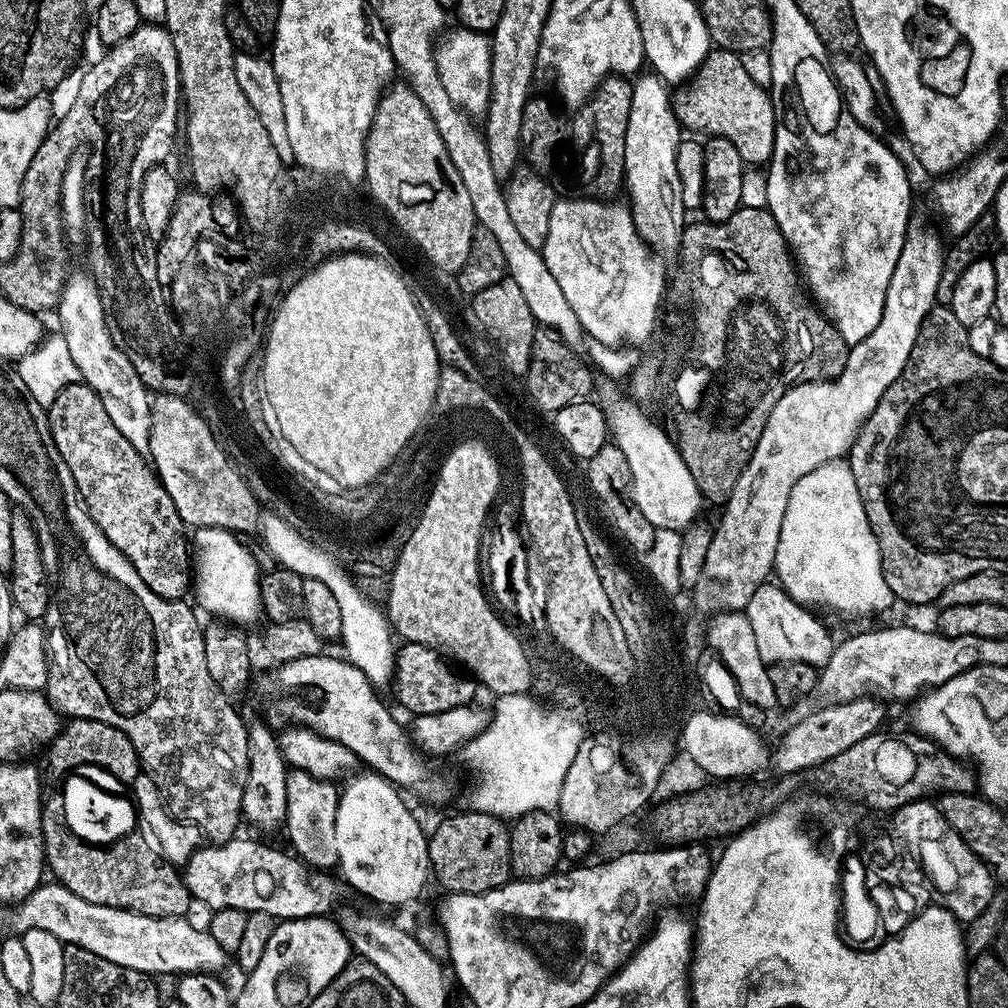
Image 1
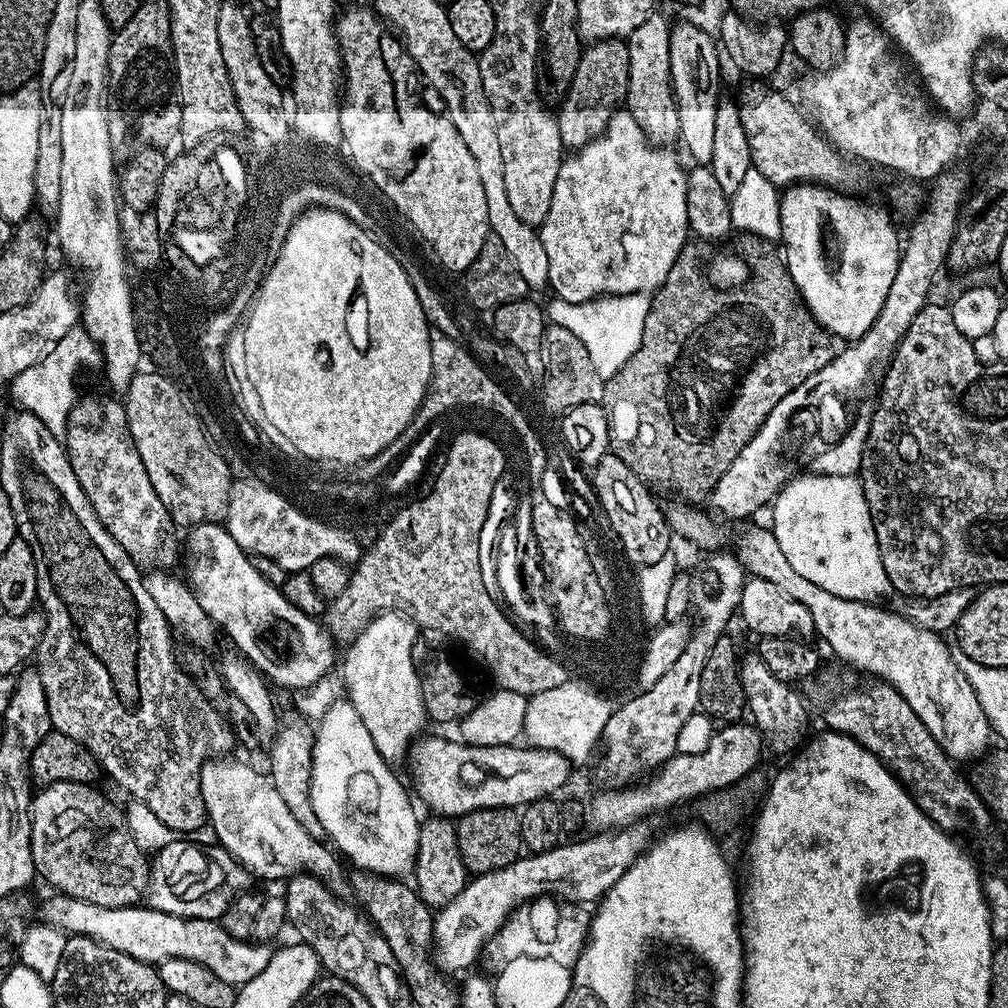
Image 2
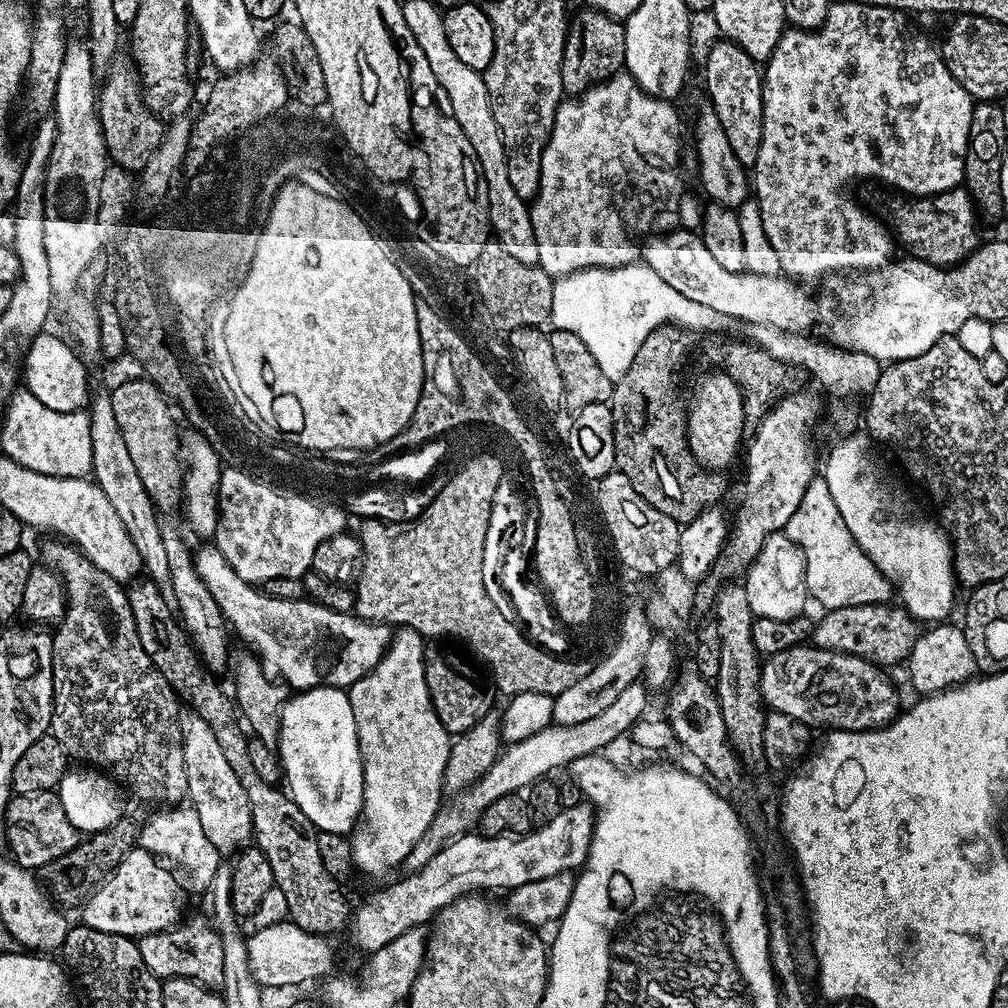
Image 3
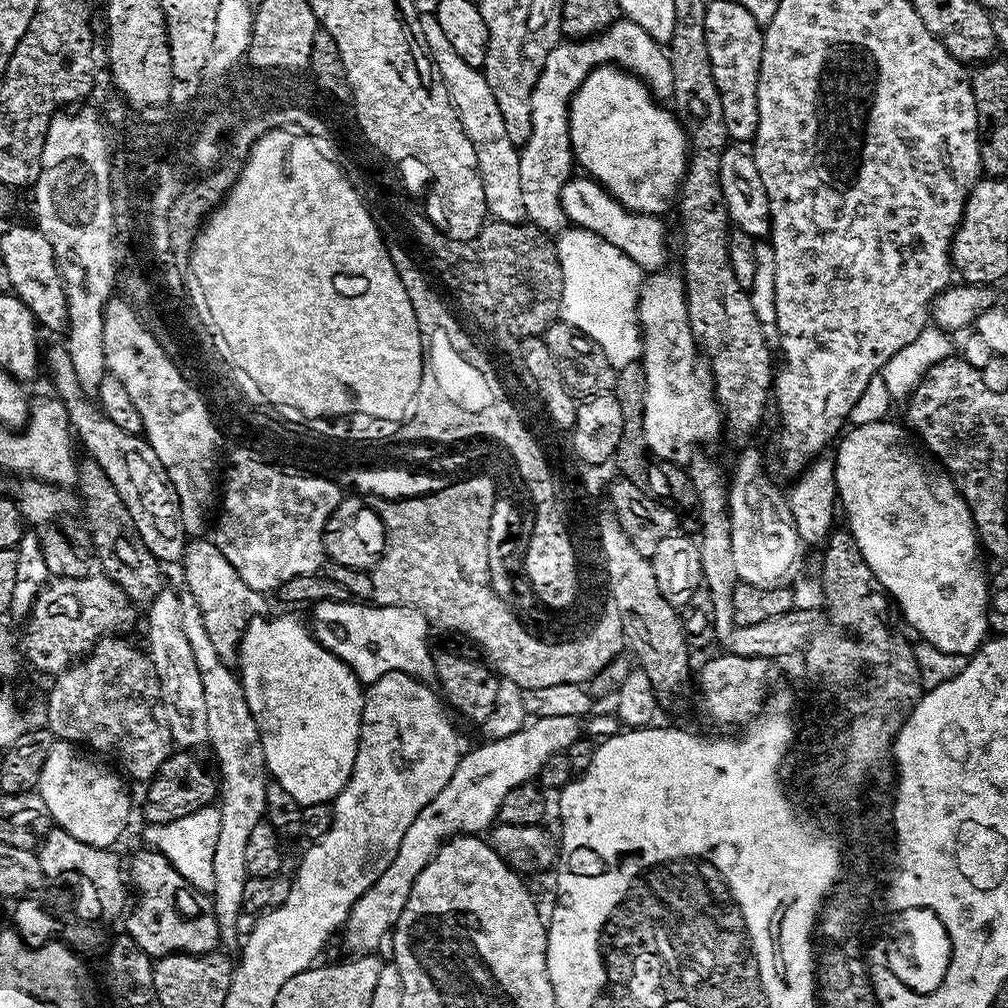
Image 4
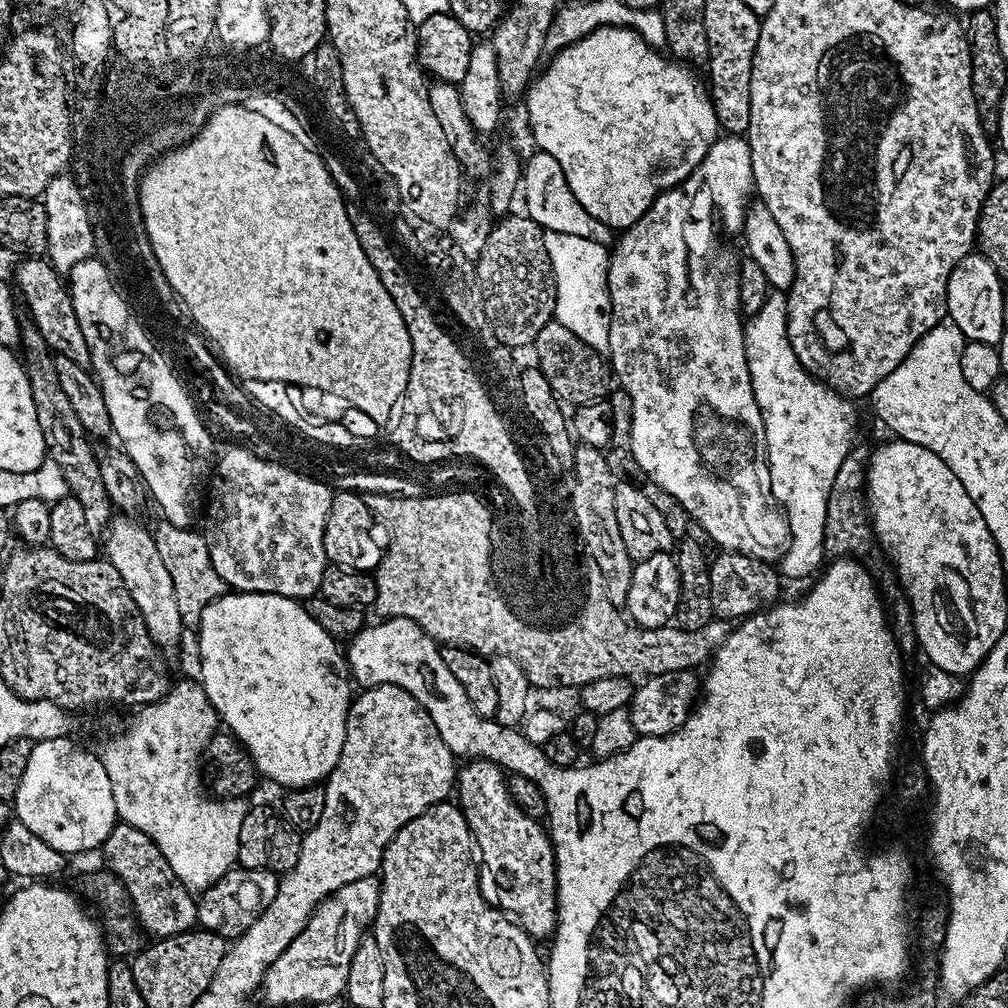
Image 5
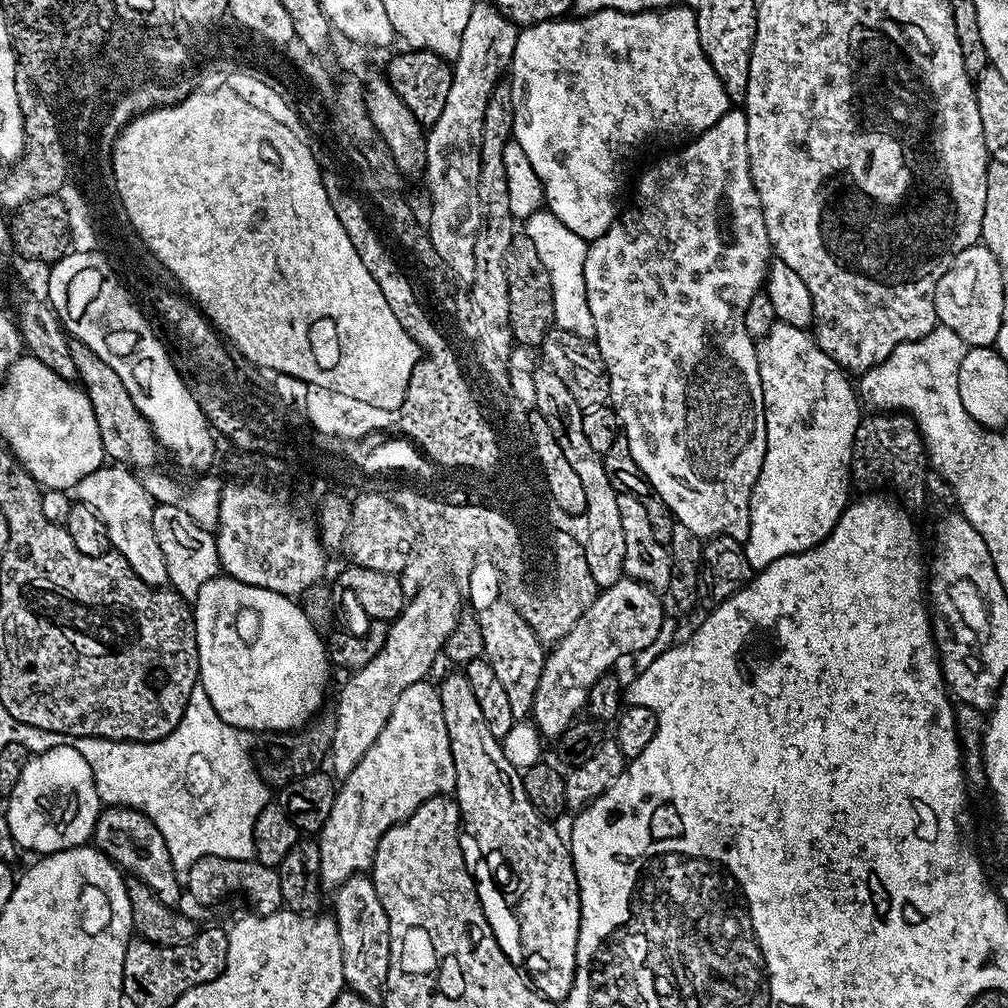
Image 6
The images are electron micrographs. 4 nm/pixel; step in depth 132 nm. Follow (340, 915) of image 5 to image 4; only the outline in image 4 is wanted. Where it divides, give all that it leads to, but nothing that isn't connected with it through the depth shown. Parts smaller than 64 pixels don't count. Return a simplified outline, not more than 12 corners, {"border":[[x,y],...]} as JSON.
{"border":[[533,719],[463,753],[342,925],[372,954],[414,878],[453,836],[493,827],[502,798],[582,736]]}

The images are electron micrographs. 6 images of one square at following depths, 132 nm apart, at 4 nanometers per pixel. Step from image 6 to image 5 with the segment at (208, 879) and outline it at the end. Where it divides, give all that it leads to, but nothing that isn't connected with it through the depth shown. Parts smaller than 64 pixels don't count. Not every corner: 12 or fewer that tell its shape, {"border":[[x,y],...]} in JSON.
{"border":[[233,866],[199,893],[201,929],[235,942],[276,897],[275,871]]}

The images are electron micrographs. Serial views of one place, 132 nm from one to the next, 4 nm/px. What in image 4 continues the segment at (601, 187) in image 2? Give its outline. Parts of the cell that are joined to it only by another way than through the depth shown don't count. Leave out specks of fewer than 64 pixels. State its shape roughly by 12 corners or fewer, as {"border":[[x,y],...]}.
{"border":[[634,22],[550,50],[519,149],[524,214],[566,224],[568,105],[601,66],[672,99],[668,53]]}

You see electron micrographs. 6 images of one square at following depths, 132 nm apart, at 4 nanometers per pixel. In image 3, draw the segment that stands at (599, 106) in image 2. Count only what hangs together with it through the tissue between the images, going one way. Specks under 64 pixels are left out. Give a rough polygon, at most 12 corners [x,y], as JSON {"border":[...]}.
{"border":[[585,6],[566,28],[565,93],[623,65],[623,23]]}

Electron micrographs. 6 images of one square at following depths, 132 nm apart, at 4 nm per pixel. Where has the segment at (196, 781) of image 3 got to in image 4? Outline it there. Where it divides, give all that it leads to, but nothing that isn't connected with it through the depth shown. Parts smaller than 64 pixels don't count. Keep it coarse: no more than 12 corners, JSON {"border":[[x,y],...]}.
{"border":[[180,598],[147,605],[146,655],[173,745],[208,738],[202,676]]}

